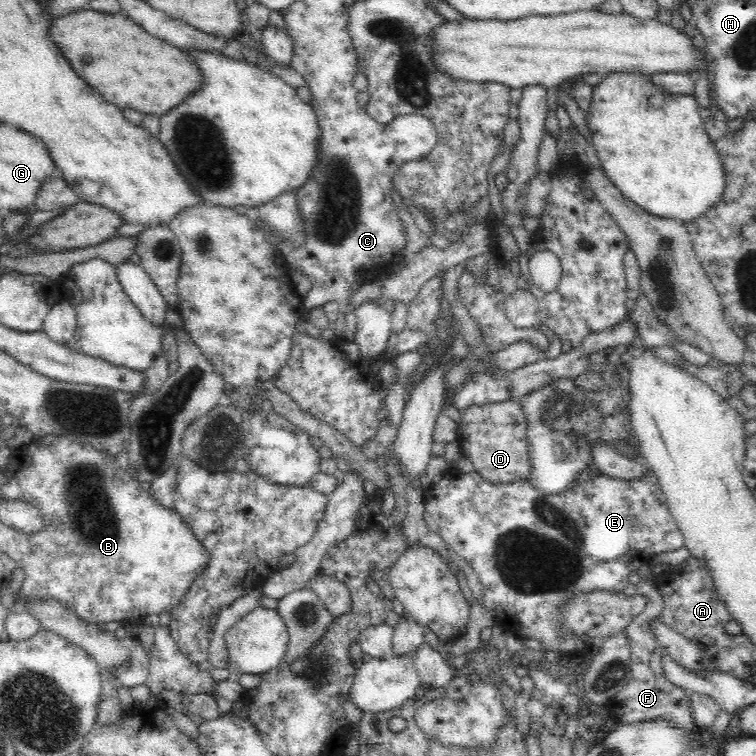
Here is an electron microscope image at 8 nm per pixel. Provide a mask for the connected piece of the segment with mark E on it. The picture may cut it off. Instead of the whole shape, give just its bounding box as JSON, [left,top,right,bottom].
[423,468,684,665]

